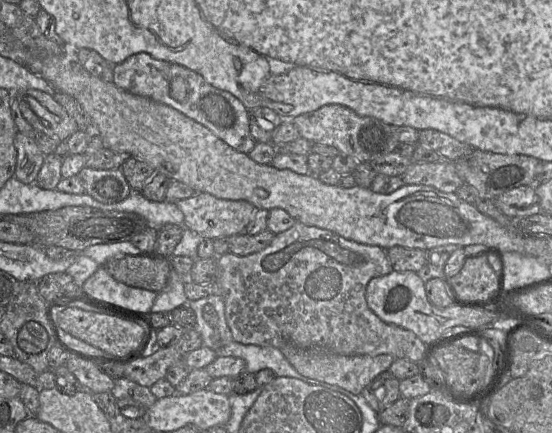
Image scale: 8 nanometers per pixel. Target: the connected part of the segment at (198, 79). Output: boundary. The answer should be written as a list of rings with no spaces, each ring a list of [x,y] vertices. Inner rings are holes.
[[[138,53],[114,65],[113,83],[131,94],[168,105],[208,128],[234,150],[248,154],[256,145],[250,133],[249,110],[229,92],[209,84],[200,74],[177,63]]]

